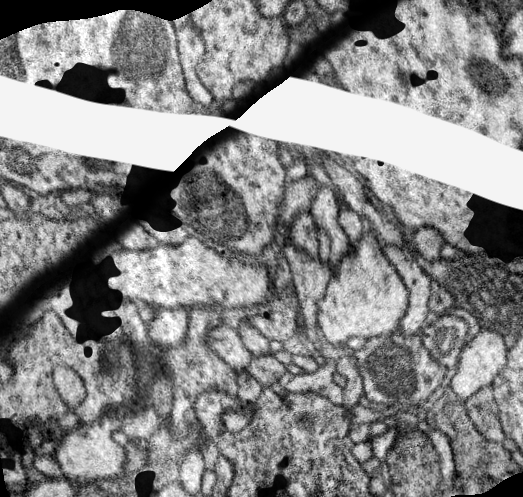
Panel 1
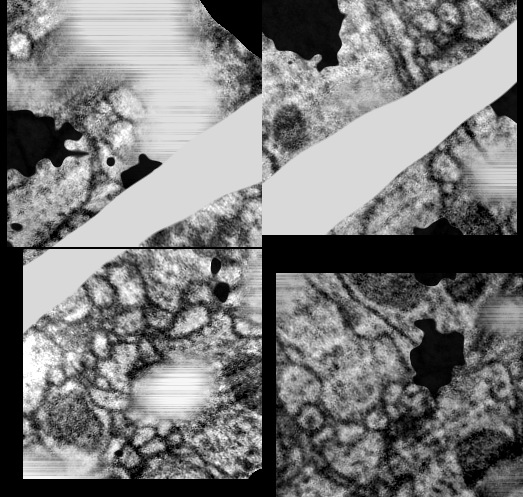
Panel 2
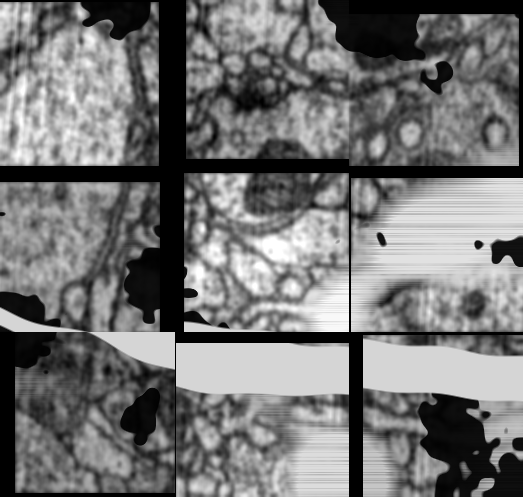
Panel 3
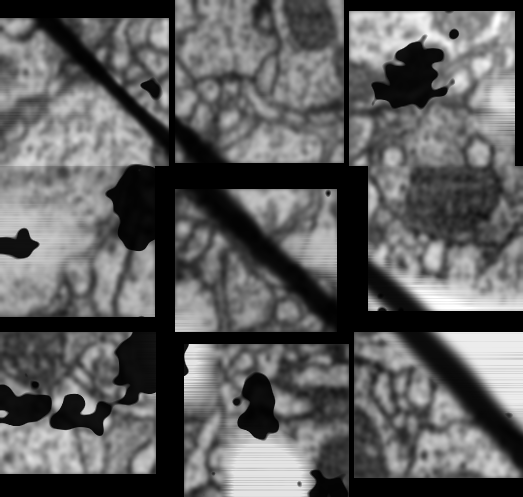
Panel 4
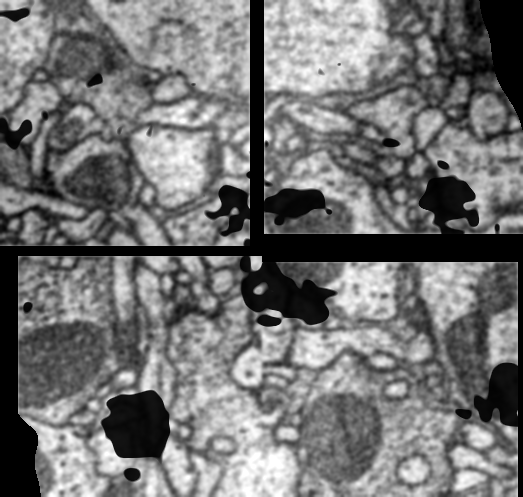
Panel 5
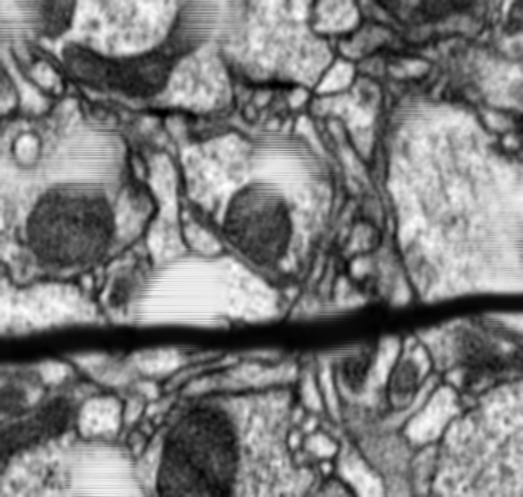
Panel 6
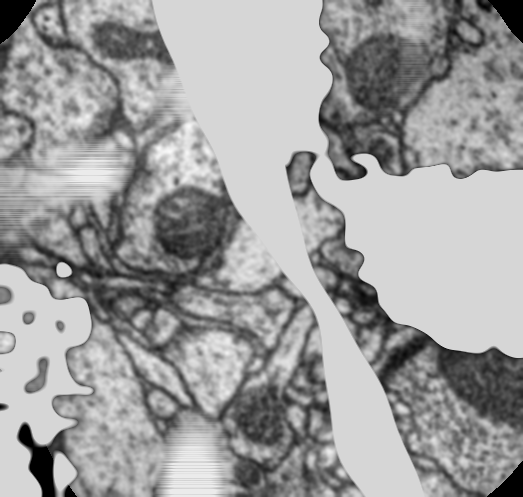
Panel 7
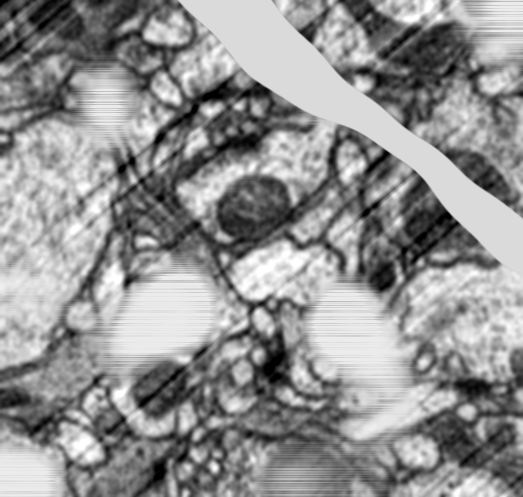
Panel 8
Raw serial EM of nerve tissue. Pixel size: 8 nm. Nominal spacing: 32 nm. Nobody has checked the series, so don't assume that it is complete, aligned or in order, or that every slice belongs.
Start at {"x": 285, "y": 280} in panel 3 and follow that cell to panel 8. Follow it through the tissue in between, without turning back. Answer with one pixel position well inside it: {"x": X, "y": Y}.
{"x": 262, "y": 319}

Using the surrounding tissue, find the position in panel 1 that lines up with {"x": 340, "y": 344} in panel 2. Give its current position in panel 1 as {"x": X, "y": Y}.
{"x": 221, "y": 29}

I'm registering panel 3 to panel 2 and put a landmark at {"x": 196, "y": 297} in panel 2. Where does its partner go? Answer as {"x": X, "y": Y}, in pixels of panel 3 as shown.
{"x": 343, "y": 403}

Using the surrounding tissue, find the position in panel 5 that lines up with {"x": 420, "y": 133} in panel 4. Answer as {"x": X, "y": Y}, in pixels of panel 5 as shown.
{"x": 423, "y": 410}

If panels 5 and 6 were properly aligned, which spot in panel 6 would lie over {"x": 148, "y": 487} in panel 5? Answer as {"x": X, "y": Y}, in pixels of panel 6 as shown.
{"x": 57, "y": 383}

